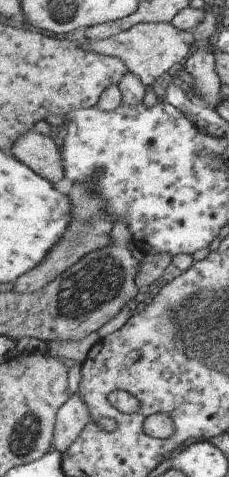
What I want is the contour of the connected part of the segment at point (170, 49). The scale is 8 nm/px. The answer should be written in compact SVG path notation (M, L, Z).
M171 23L135 25L131 30L108 38L108 40L87 41L80 44L80 48L120 58L124 65L142 80L145 86L154 85L162 74L169 73L176 64L180 64L190 54L190 50L195 48L193 32L176 29Z

